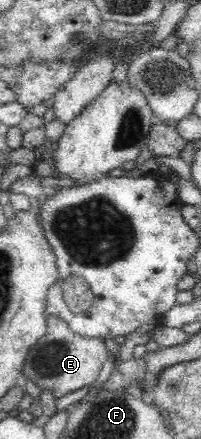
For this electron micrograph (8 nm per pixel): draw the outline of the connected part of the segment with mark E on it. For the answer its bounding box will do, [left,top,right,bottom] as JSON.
[22,316,108,399]

